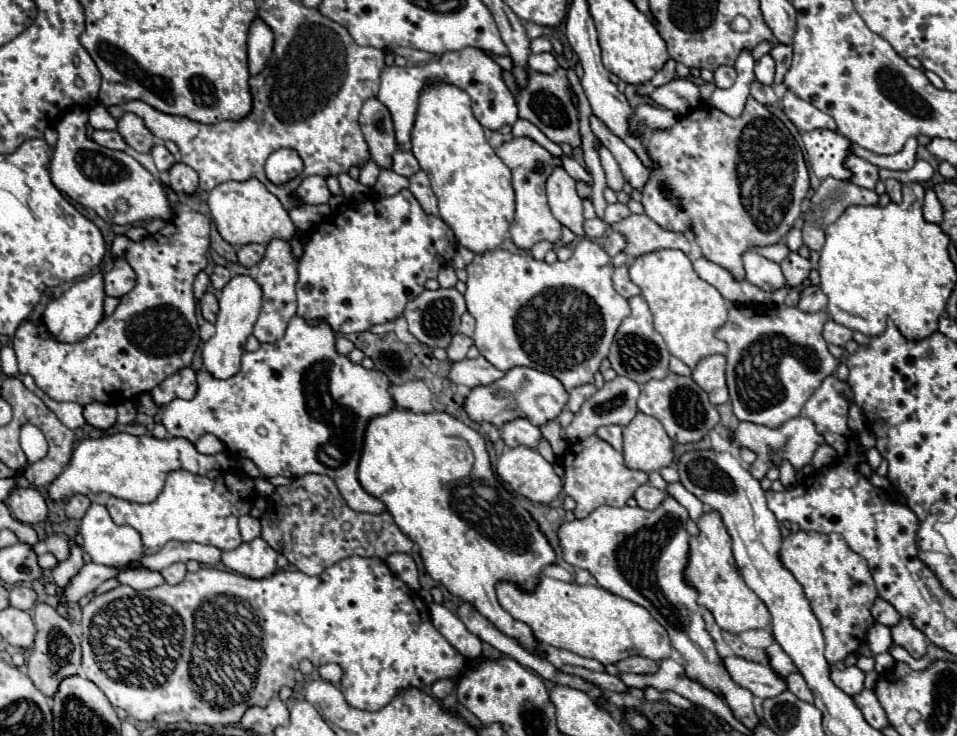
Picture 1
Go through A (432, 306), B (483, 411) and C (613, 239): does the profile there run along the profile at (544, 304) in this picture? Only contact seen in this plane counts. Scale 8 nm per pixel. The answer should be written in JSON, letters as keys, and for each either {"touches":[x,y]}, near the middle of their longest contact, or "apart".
{"A":{"touches":[464,300]},"B":{"touches":[541,371]},"C":{"touches":[606,252]}}

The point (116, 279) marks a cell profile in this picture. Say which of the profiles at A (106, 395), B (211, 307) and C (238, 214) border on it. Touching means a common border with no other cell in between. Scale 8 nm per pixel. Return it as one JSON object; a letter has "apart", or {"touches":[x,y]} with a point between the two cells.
{"A":{"touches":[132,269]},"B":"apart","C":"apart"}

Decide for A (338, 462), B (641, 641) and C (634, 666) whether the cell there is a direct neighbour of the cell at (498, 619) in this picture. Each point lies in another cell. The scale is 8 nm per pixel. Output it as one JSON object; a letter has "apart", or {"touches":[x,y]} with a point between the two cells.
{"A":{"touches":[360,458]},"B":{"touches":[508,611]},"C":"apart"}

